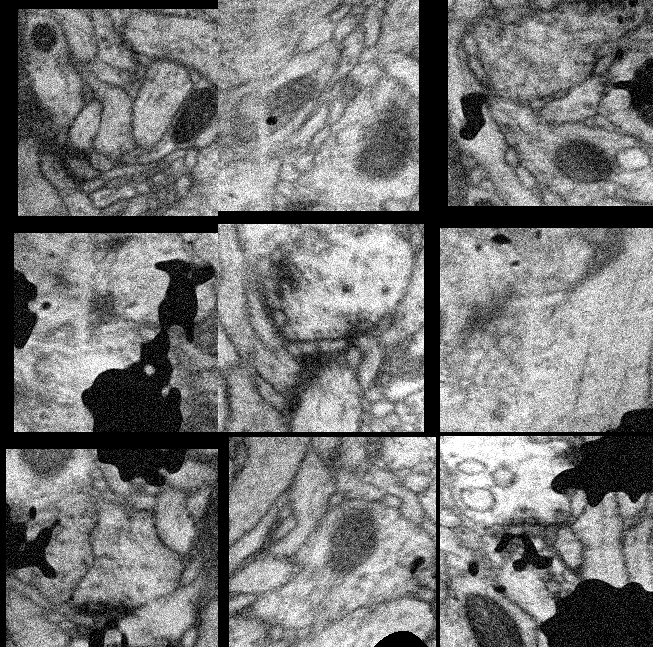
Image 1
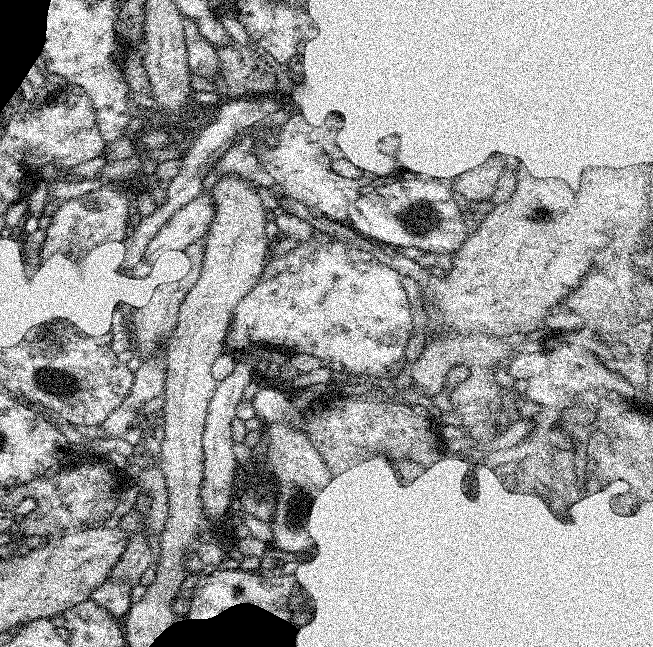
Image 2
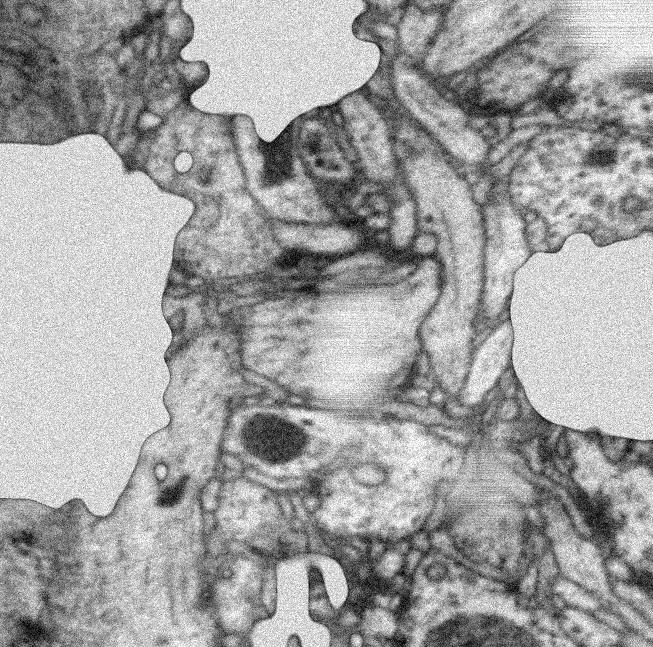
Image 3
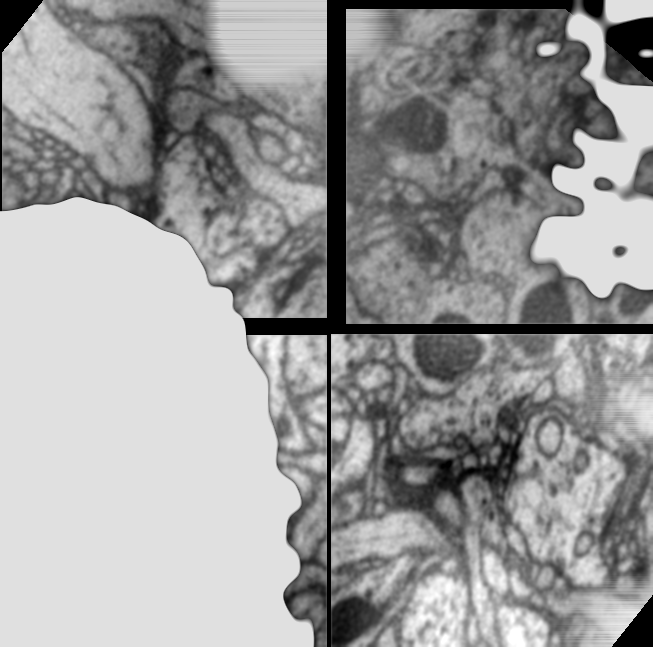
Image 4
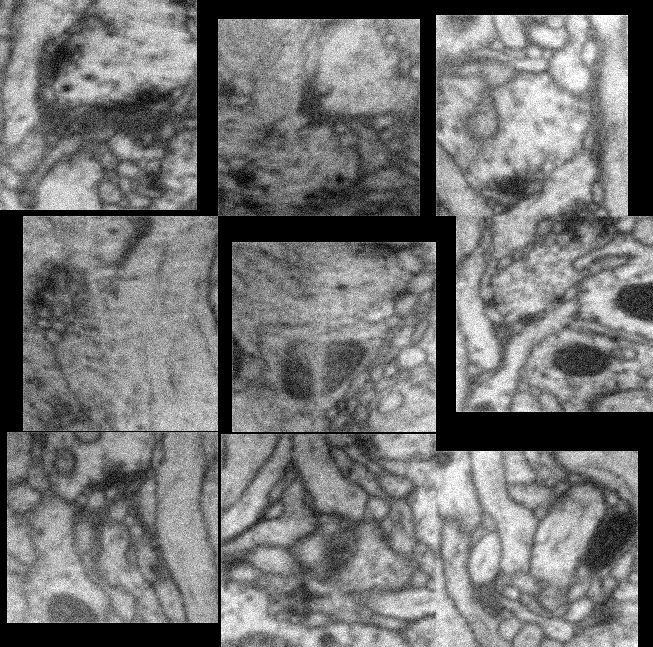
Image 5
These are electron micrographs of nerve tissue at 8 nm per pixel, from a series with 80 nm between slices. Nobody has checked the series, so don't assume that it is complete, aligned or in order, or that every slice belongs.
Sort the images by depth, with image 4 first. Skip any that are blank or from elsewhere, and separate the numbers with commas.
4, 1, 5, 2, 3

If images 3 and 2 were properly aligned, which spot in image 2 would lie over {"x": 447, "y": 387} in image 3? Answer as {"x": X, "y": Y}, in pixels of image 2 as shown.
{"x": 247, "y": 212}

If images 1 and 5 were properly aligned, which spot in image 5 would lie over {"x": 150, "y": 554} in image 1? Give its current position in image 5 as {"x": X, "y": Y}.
{"x": 555, "y": 113}

